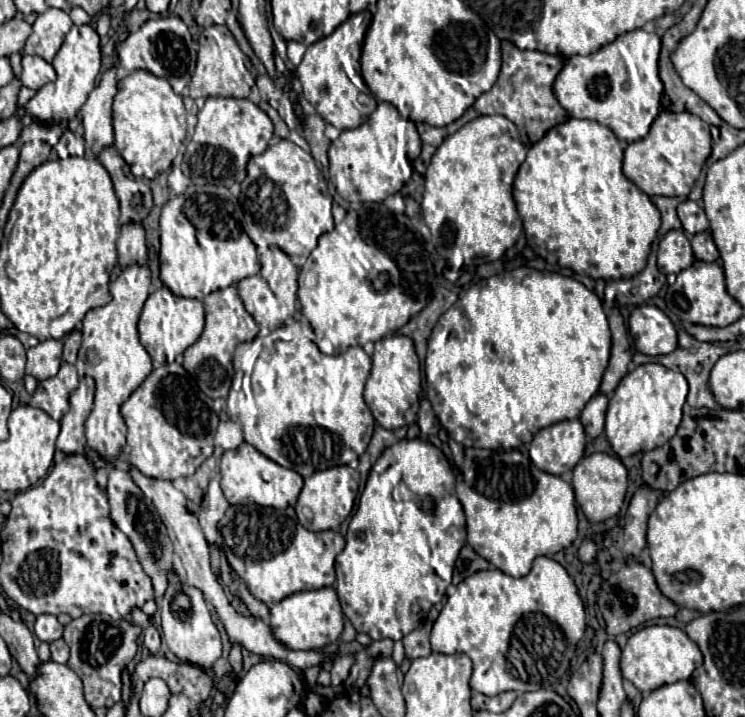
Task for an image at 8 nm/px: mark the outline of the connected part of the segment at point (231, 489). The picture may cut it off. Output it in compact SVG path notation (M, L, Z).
M242 443L234 451L224 451L220 459L220 483L224 497L232 505L262 505L262 507L274 507L274 509L286 509L296 503L296 497L302 489L302 477L286 467L280 467L272 459L264 457L260 451L256 451L252 445Z

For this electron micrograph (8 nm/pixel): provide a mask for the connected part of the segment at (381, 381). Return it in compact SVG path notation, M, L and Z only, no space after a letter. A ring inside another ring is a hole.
M388 335L376 343L372 355L372 371L366 381L364 401L370 407L376 423L384 429L398 429L408 425L418 413L418 393L422 387L420 361L412 339L404 335Z

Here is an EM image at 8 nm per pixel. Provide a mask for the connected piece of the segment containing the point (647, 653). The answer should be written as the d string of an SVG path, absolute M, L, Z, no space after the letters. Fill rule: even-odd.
M650 625L628 637L626 647L622 649L620 669L624 679L628 679L638 691L650 693L666 683L690 679L692 671L700 667L700 661L702 661L702 653L698 645L682 629L668 625Z

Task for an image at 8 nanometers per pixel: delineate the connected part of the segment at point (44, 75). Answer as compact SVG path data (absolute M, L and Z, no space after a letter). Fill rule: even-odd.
M26 55L22 57L22 85L28 87L28 89L34 89L38 91L42 85L50 83L56 79L56 71L50 63L46 63L42 57L36 57L36 55Z

